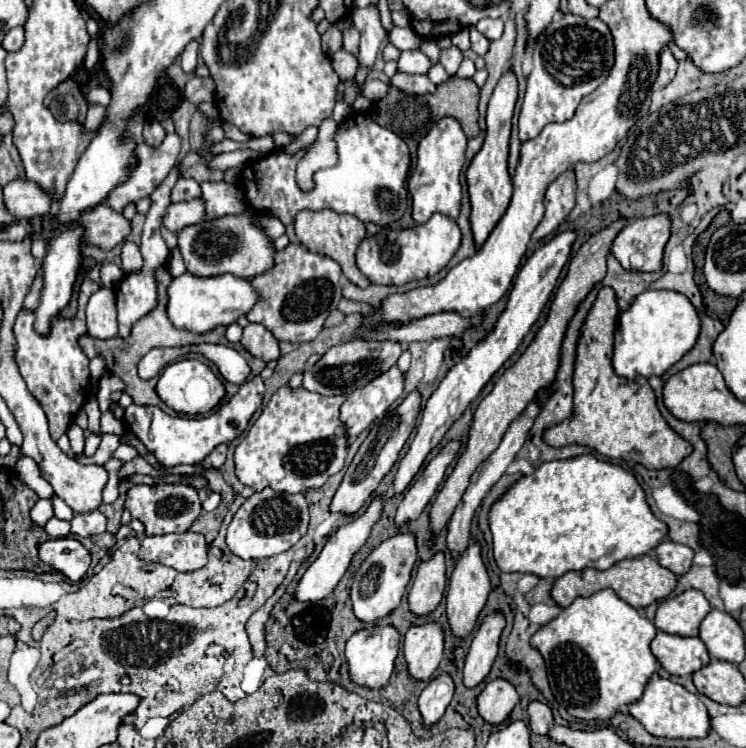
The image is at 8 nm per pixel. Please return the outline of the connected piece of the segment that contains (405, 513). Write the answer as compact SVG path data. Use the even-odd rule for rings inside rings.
M449 442L423 470L423 474L413 482L413 486L405 492L397 514L395 514L395 526L403 528L409 522L417 520L419 514L425 510L425 506L429 504L429 500L435 496L447 466L451 464L451 460L455 458L457 450L459 450L459 442Z

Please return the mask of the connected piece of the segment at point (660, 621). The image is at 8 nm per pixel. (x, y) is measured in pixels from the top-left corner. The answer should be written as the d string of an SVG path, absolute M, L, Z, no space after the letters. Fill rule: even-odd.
M689 590L659 602L653 622L661 632L677 636L697 636L699 624L709 612L711 604L707 602L707 598L697 590Z

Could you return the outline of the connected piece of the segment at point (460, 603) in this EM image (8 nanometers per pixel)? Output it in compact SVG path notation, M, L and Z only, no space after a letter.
M469 544L467 552L455 564L453 576L449 580L449 590L447 590L447 618L449 618L449 626L451 626L453 636L463 640L473 632L477 618L487 602L489 592L491 592L491 580L489 580L485 564L481 560L481 550L477 544Z

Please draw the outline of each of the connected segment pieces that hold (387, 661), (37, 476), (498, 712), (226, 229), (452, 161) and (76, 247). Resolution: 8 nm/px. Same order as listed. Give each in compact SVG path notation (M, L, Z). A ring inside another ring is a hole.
M383 626L383 628L373 628L373 630L361 630L353 634L347 640L347 664L349 664L349 678L357 686L365 686L369 690L379 690L387 686L391 674L393 674L393 664L397 658L399 650L399 634L393 626Z
M21 458L15 466L17 476L23 484L27 484L39 498L51 498L53 496L53 488L41 478L41 472L37 468L37 464L31 458Z
M501 678L489 682L477 698L481 718L493 726L503 724L517 704L519 704L517 690L507 680Z
M245 210L241 216L223 216L183 228L179 232L179 250L185 260L185 268L197 276L229 272L241 278L253 278L267 272L273 266L275 246L261 228L251 224L251 216L255 216L255 212Z
M449 116L433 124L427 130L427 134L421 138L417 146L417 162L407 180L411 206L413 206L413 220L417 224L427 222L435 212L441 212L451 218L459 216L459 204L461 204L459 174L465 164L465 146L467 146L467 138L459 122Z
M81 228L77 230L63 230L57 238L53 238L49 242L49 250L47 256L43 260L45 266L45 290L41 294L41 304L37 306L37 320L35 320L35 330L39 334L47 334L49 332L49 322L59 314L61 308L65 308L69 304L71 298L71 288L73 282L77 278L77 270L81 264Z

